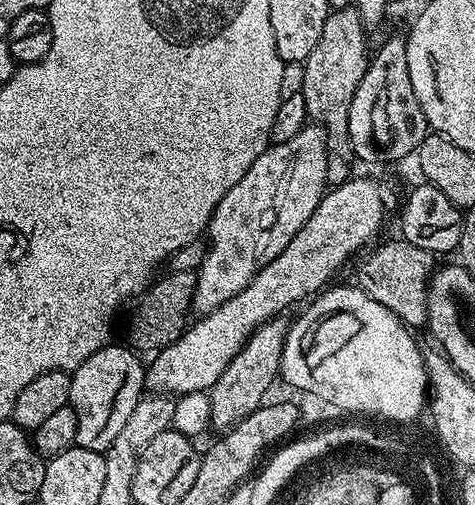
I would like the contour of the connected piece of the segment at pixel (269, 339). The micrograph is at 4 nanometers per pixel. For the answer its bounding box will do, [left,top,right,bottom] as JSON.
[208,315,291,430]

